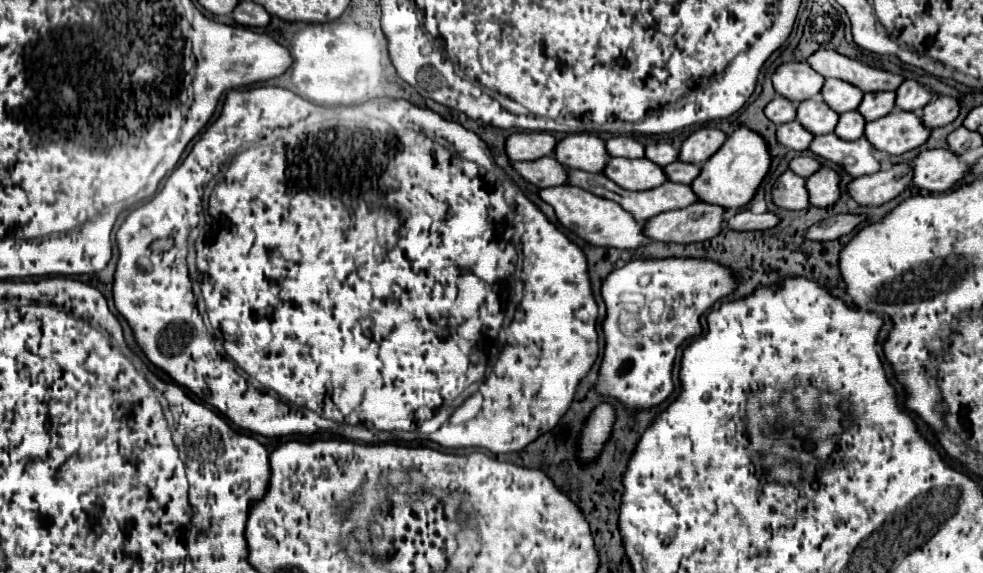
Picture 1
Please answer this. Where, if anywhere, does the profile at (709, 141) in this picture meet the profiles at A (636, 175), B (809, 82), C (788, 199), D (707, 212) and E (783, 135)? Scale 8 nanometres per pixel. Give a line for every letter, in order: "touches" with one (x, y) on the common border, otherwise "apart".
A: apart
B: apart
C: apart
D: apart
E: apart

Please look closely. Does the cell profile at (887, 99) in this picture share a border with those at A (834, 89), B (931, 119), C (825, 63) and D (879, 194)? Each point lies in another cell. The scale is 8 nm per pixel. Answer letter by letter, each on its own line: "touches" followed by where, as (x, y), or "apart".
A: touches (860, 101)
B: apart
C: touches (880, 91)
D: apart

